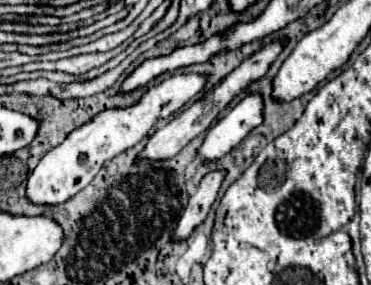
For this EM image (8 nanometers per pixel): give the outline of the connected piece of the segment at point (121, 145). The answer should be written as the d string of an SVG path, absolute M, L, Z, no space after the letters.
M176 74L152 86L136 106L130 106L126 110L114 108L100 112L96 118L92 118L92 122L74 130L60 146L52 148L38 162L38 166L28 174L26 198L32 204L48 204L48 206L58 206L70 200L74 194L78 194L82 188L86 188L92 182L92 178L98 174L104 162L136 146L156 124L158 118L168 118L170 114L178 112L184 104L188 104L196 94L204 90L206 82L208 82L206 74Z

